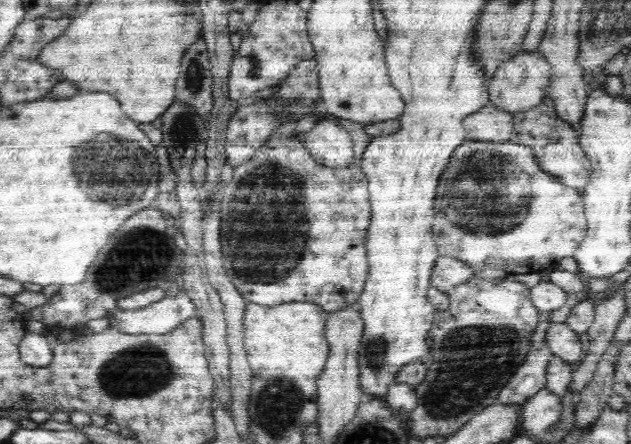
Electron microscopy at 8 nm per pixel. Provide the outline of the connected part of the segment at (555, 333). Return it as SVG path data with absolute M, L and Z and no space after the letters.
M552 322L544 335L543 343L550 346L552 355L558 356L566 362L580 361L584 357L580 344L580 333L568 328L564 322Z

